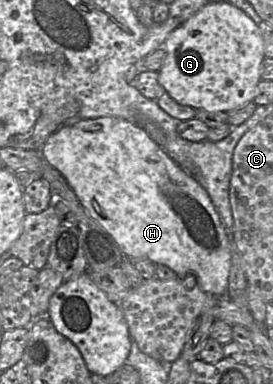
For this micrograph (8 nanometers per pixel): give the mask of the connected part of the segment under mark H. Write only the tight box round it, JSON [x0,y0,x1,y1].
[41,116,231,296]

